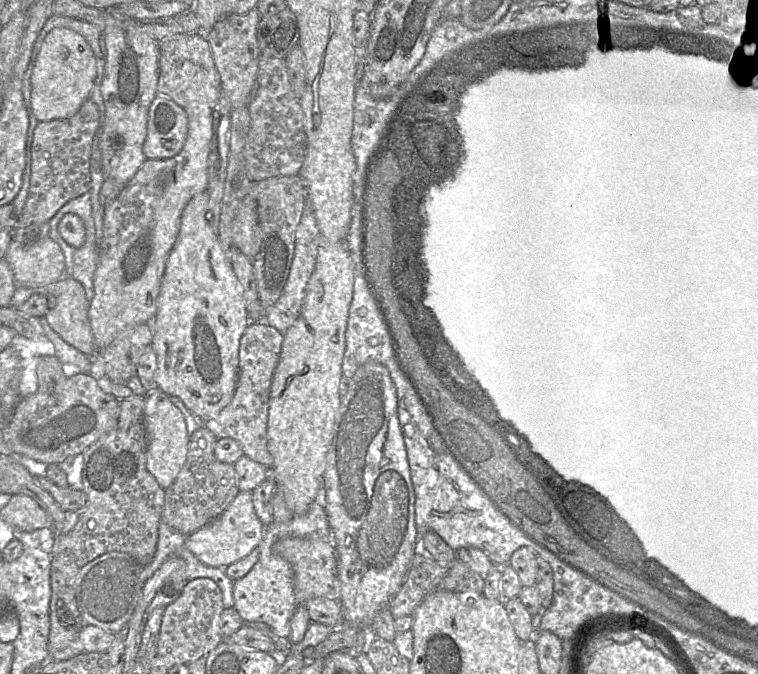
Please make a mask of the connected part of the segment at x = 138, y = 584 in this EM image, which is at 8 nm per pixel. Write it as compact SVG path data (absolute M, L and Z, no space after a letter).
M161 520L156 553L150 563L141 564L128 553L114 551L98 556L80 567L74 580L74 590L76 603L84 625L94 625L113 633L124 631L141 598L146 581L170 556L181 557L186 562L186 578L188 581L196 578L213 580L222 592L224 609L232 608L234 606L234 580L227 576L223 568L211 567L202 563L185 547L185 539L186 535Z

